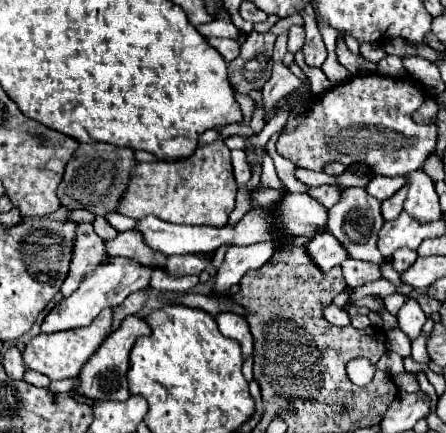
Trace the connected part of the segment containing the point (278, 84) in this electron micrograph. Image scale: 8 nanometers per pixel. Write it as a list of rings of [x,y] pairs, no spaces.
[[[288,34],[278,36],[276,46],[274,46],[274,66],[272,66],[272,76],[268,84],[264,84],[262,90],[262,102],[264,102],[264,114],[270,114],[286,94],[290,94],[294,88],[300,86],[300,78],[290,72],[288,66],[284,66],[282,58],[286,54],[286,38]]]

